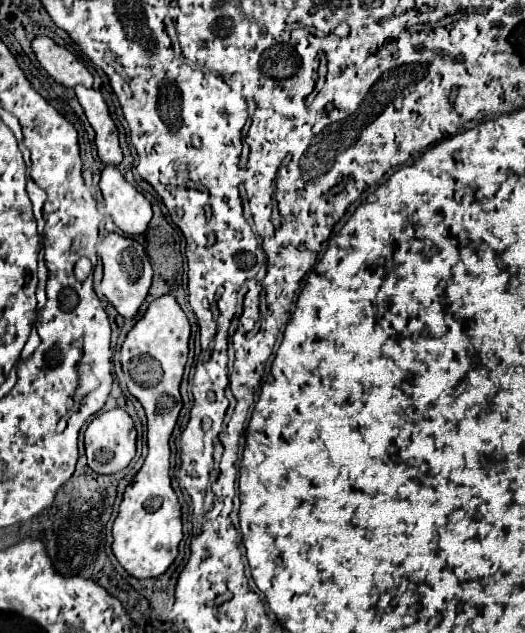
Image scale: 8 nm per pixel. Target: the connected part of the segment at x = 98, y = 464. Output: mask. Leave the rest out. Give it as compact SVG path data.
M116 407L104 413L98 413L90 425L86 427L84 433L84 445L86 445L86 455L88 455L88 467L100 475L112 475L128 467L128 463L136 455L136 427L130 415Z

